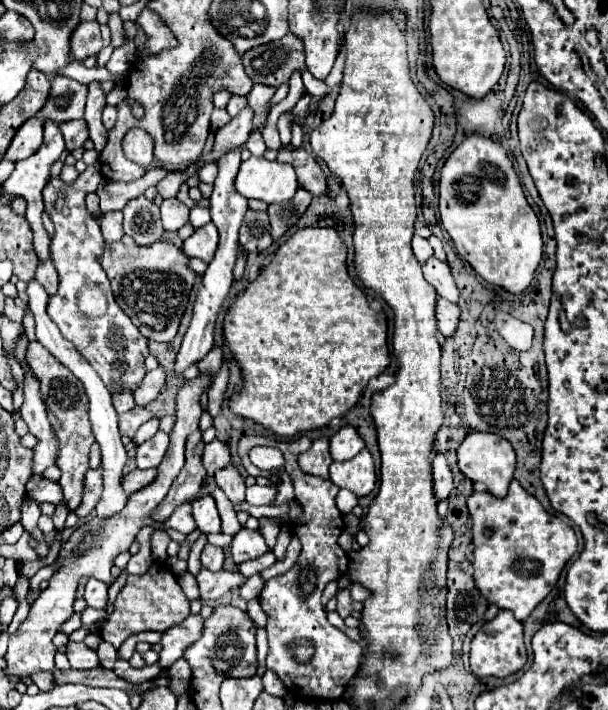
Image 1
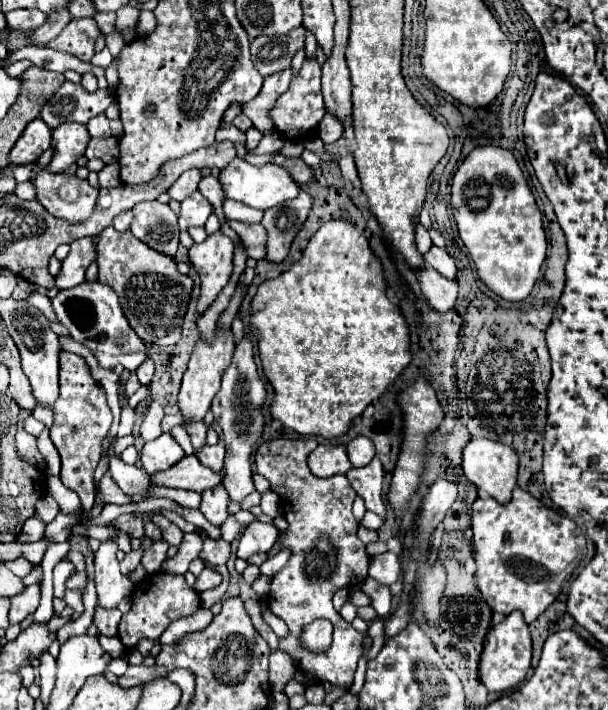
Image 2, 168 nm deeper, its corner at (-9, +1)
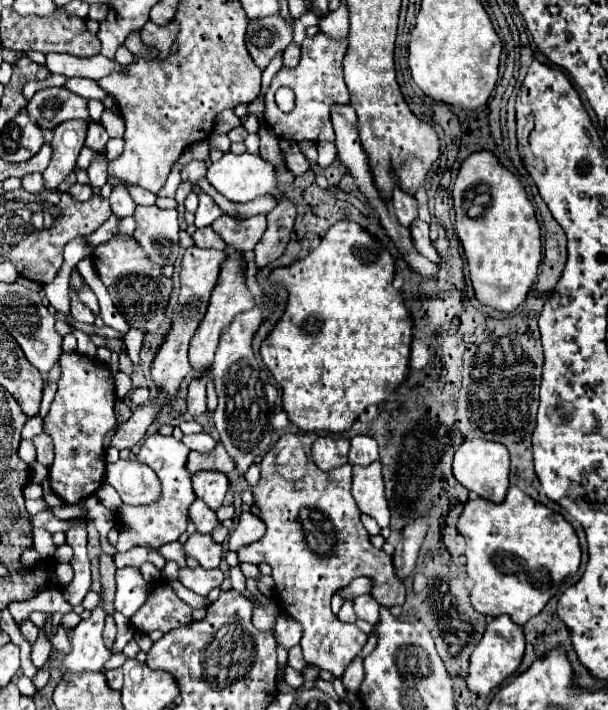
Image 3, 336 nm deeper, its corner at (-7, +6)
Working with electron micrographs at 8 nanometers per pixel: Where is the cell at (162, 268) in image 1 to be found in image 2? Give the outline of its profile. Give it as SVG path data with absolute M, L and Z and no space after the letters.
M109 227L99 233L97 243L99 281L109 285L119 301L131 329L145 345L175 345L181 339L181 321L189 303L193 281L177 271L177 261L149 249L131 231L119 233Z

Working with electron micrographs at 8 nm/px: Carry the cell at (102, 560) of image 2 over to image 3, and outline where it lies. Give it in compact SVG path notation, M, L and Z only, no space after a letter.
M101 592L99 604L91 610L91 616L87 620L81 620L77 626L65 630L71 650L59 662L59 670L63 676L103 670L105 662L111 658L111 650L103 642L105 618L107 612L103 608L103 592Z

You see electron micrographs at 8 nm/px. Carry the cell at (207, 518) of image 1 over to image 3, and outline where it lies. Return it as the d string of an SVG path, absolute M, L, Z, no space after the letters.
M199 472L191 476L195 496L201 498L211 510L217 510L223 504L229 480L221 472Z

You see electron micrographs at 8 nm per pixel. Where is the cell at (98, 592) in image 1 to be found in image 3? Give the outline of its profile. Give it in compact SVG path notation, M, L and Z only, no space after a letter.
M109 614L109 616L107 616L107 620L105 620L105 630L103 630L103 640L105 640L107 648L111 648L111 646L113 646L115 636L117 636L117 626L115 626L113 616Z

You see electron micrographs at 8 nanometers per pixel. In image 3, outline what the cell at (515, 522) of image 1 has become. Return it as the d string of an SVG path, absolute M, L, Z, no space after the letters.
M517 486L509 488L501 504L483 498L469 500L463 508L463 514L459 516L457 530L463 534L467 542L465 558L467 576L473 580L473 586L469 590L473 608L485 616L507 614L519 626L523 626L529 618L537 616L543 610L549 598L555 596L555 592L559 590L561 580L569 574L575 574L581 562L581 546L575 528L559 512L529 498Z

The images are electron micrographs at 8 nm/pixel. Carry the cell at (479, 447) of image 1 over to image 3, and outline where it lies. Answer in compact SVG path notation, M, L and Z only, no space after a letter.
M481 438L465 440L455 452L453 474L471 494L477 494L493 502L501 502L509 488L509 452L499 442L487 442Z

